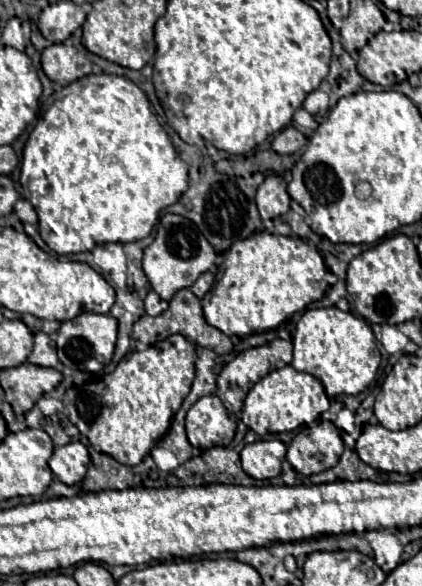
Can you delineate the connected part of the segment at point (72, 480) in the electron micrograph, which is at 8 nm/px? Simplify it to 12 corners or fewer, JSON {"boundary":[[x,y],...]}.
{"boundary":[[82,442],[54,448],[48,464],[60,482],[84,478],[90,456]]}

